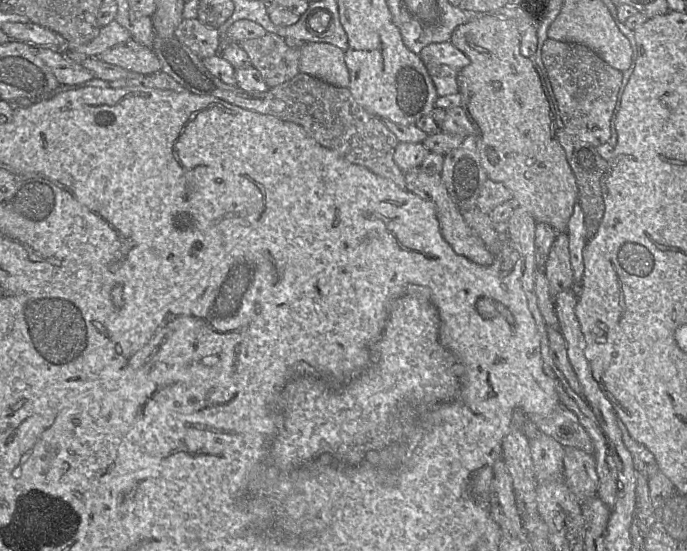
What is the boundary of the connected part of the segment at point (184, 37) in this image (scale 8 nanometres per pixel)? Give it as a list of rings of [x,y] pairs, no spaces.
[[[197,18],[183,19],[174,36],[201,59],[212,57],[220,51],[220,32],[208,28]]]

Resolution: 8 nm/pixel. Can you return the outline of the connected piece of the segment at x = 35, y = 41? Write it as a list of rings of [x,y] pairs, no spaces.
[[[6,22],[1,30],[11,39],[31,44],[36,47],[62,48],[62,40],[58,34],[48,28],[31,22]]]

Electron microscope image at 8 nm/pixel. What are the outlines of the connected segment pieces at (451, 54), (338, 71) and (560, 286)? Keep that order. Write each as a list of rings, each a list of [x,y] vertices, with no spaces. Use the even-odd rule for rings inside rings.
[[[450,41],[431,43],[420,54],[439,96],[459,93],[457,76],[470,59]]]
[[[305,42],[299,49],[299,71],[337,87],[349,86],[345,52],[329,43]]]
[[[558,233],[549,252],[548,259],[543,267],[551,296],[554,298],[562,291],[573,288],[574,274],[570,261],[569,238],[567,233]]]

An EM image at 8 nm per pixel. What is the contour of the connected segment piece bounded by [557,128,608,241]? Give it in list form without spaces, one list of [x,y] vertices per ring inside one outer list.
[[[558,129],[557,136],[576,178],[578,202],[584,211],[589,241],[596,235],[605,212],[600,178],[607,168],[608,161],[601,157],[596,147],[565,129]]]

